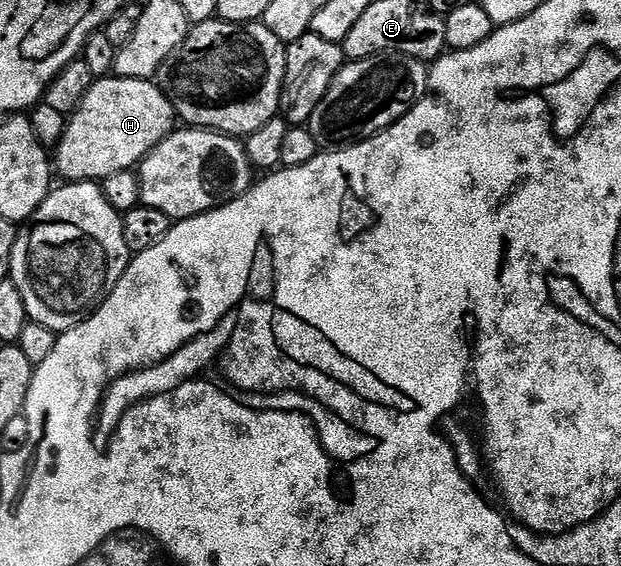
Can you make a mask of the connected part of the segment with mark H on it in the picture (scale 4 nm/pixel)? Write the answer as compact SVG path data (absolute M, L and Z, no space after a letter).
M110 75L94 80L91 91L83 99L83 103L77 108L65 122L65 134L55 147L55 169L58 174L65 176L66 182L92 181L104 182L105 178L116 173L130 172L134 167L140 166L145 156L160 143L164 137L174 132L175 114L173 105L167 99L167 95L161 86L152 80L123 79L116 75Z

